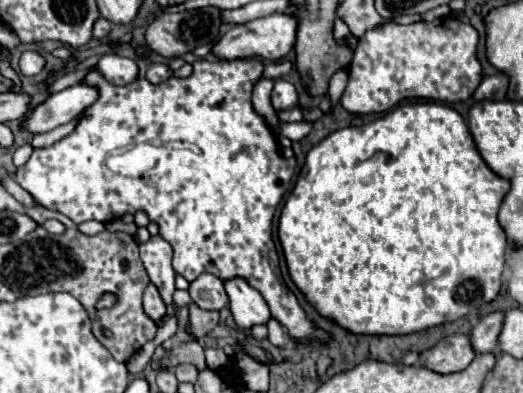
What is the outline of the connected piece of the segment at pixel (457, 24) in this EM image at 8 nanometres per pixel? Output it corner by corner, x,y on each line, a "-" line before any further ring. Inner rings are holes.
441,17
433,23
387,23
379,29
369,29
355,47
341,105
349,113
367,115
385,113
403,99
433,99
443,103
467,101
481,83
477,41
477,31
469,23
453,17

